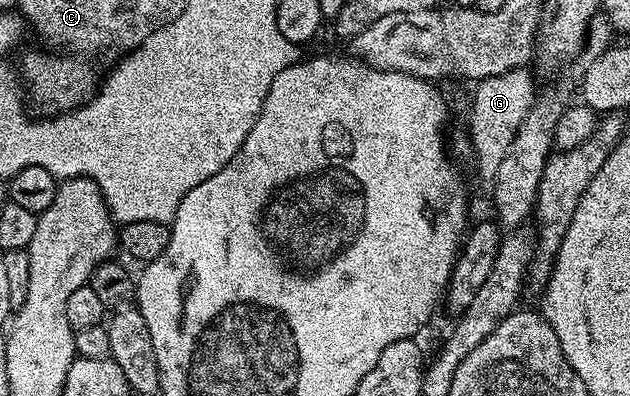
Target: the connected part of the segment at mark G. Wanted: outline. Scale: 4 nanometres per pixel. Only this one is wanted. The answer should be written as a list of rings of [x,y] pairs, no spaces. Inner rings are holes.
[[[528,67],[516,68],[505,74],[492,75],[491,78],[476,83],[473,108],[469,118],[470,145],[474,155],[477,154],[477,170],[481,186],[485,192],[492,191],[496,171],[503,162],[503,157],[510,149],[527,110],[531,108],[537,97],[537,89]]]

